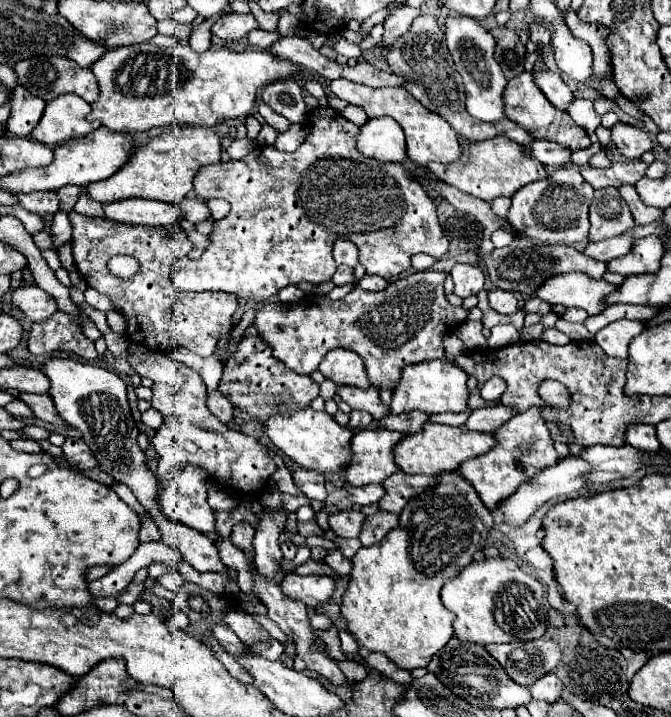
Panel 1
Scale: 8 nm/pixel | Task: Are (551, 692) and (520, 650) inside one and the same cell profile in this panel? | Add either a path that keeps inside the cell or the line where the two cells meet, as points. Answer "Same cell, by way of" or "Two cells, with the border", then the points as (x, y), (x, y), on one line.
Two cells, with the border (529, 687), (531, 685), (534, 685), (534, 682), (537, 682), (538, 678), (541, 678), (542, 676), (544, 676), (544, 674), (555, 672)

